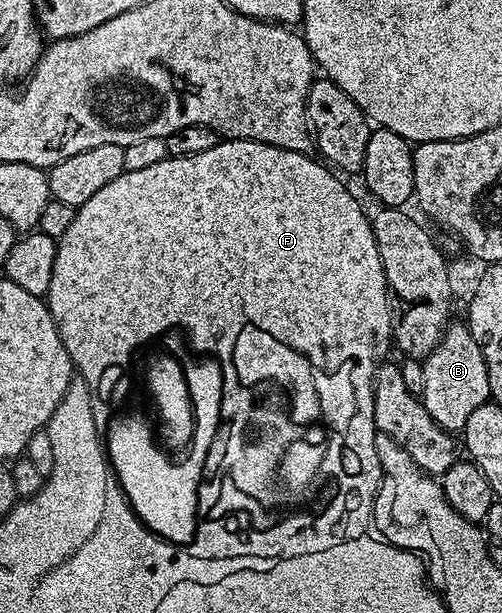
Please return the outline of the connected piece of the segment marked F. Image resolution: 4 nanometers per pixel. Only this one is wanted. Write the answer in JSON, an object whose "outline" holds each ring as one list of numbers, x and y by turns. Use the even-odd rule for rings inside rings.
{"outline":[[224,138,217,145,213,145,213,149,205,149,205,153,172,155,161,161,157,161,156,164,146,166,145,169,138,169,137,172,124,171,121,177,117,177,117,181,109,181,109,185,105,185,99,192,93,193,93,197,89,197,89,201,85,201,77,208,75,216,73,217,73,222,69,225,69,229,65,229,65,233,57,241,57,257,53,261,53,281,49,285,49,289,45,296,47,308,51,310,51,316,57,325,57,333,61,337,61,341,69,353,71,362,77,368,78,374,88,383,94,382,94,378,100,380,103,377,103,367,107,367,107,363,123,359,123,357,129,353,129,349,133,347,133,343,137,343,139,339,147,337,151,331,165,333,163,327,170,327,172,331,179,333,180,331,184,331,185,334,191,337,199,338,203,352,209,352,213,355,216,354,215,359,219,362,219,367,211,359,191,359,184,365,183,379,187,384,181,383,176,387,176,379,169,375,163,375,159,379,161,388,170,389,167,419,175,419,175,427,172,429,172,432,177,434,175,443,169,444,166,448,169,454,164,450,156,438,154,438,155,440,151,439,151,437,153,437,153,427,143,427,143,423,139,423,139,419,116,419,117,425,113,425,113,431,105,431,105,437,113,437,113,447,105,447,105,450,107,453,113,453,113,449,115,449,119,455,114,455,114,457,129,457,129,467,137,469,139,473,147,473,147,477,141,479,141,481,147,481,147,485,175,485,175,497,183,497,183,505,185,505,185,507,193,503,193,509,199,509,199,488,204,480,229,481,229,486,234,489,237,495,267,495,267,497,241,497,241,499,267,499,267,501,245,501,245,503,277,503,277,505,283,503,283,507,291,507,291,555,299,555,299,551,319,551,319,547,331,547,331,543,339,543,339,539,345,542,350,539,357,539,357,533,362,531,364,525,367,524,367,516,370,515,369,505,374,500,375,494,381,489,379,479,381,483,385,475,385,472,383,472,379,464,377,445,375,444,377,432,375,430,375,422,373,421,373,381,375,380,376,369,379,368,380,363,388,358,387,350,392,350,393,347,393,314,391,315,391,307,387,304,387,299,389,300,389,288,387,286,387,278,385,277,385,269,381,265,381,253,377,253,377,241,373,237,371,219,369,215,363,212,362,205,355,200,354,193,338,179,340,176,336,174,330,166,320,162,318,158,315,158,315,160,310,159,311,157,310,154,302,151,281,149,280,147,269,145,268,143,258,143,252,139],[291,351,297,353,297,355,301,355,301,357,305,359,305,363,307,363,307,369,303,369,303,371,307,371,307,377,305,377,305,381,299,383,299,385,291,383],[221,419,225,420,225,441,237,441,237,447,247,447,245,459,241,459,241,461,229,465,227,467,227,473,223,474,223,476,221,475,222,466,220,464,207,465,209,454,213,447,213,441,219,439]]}

